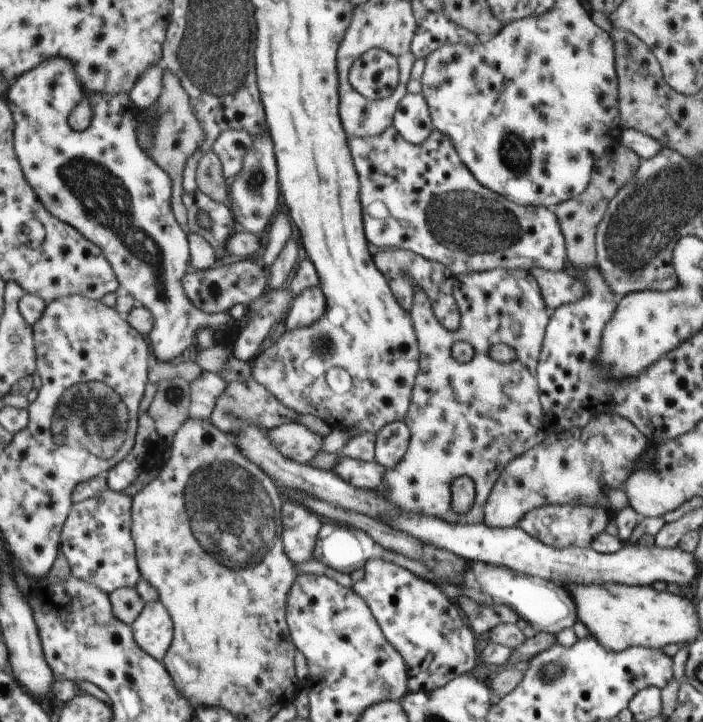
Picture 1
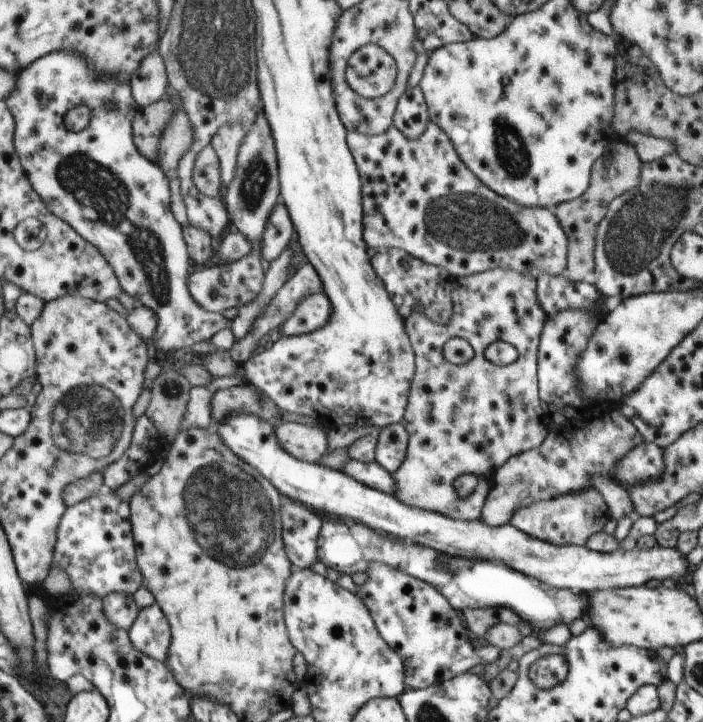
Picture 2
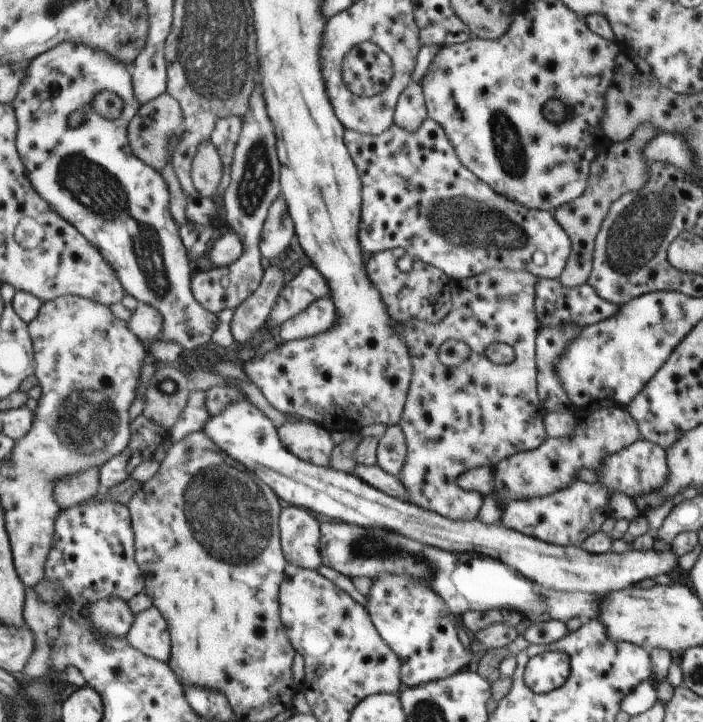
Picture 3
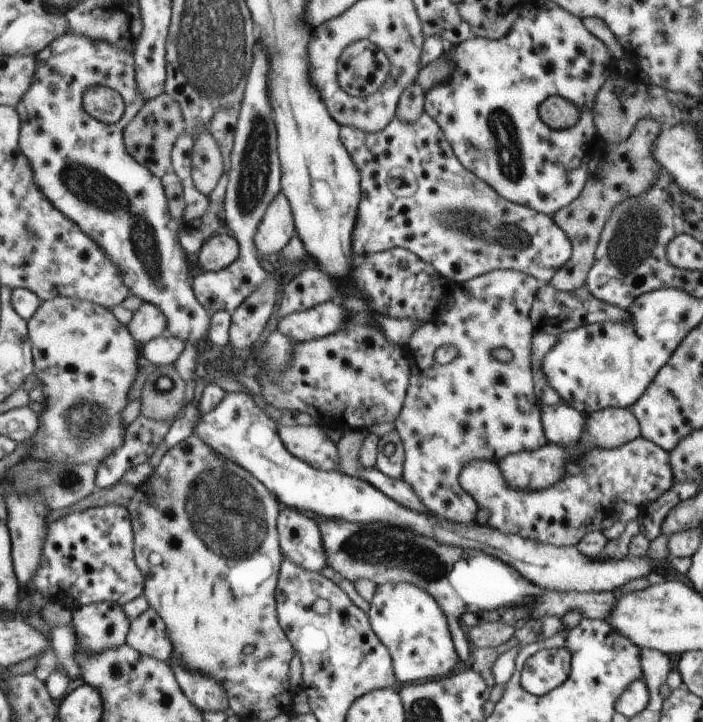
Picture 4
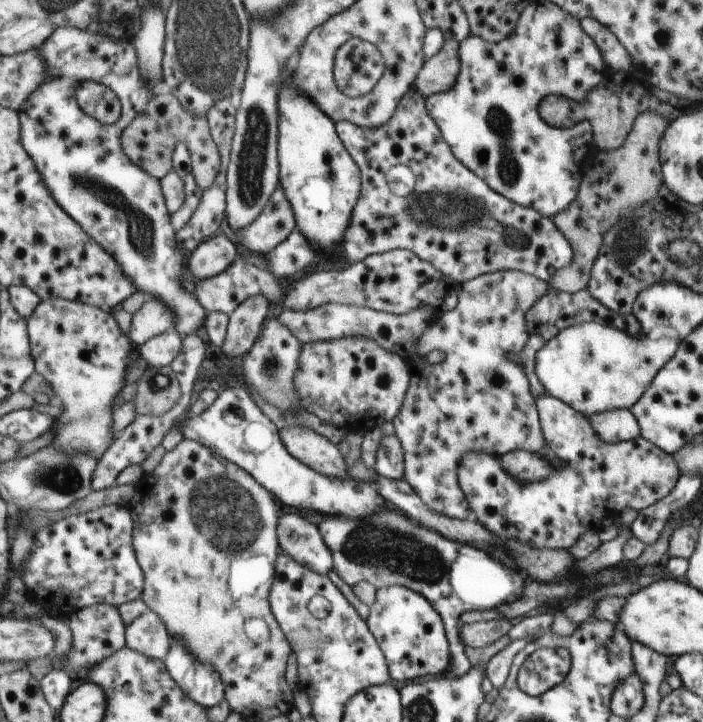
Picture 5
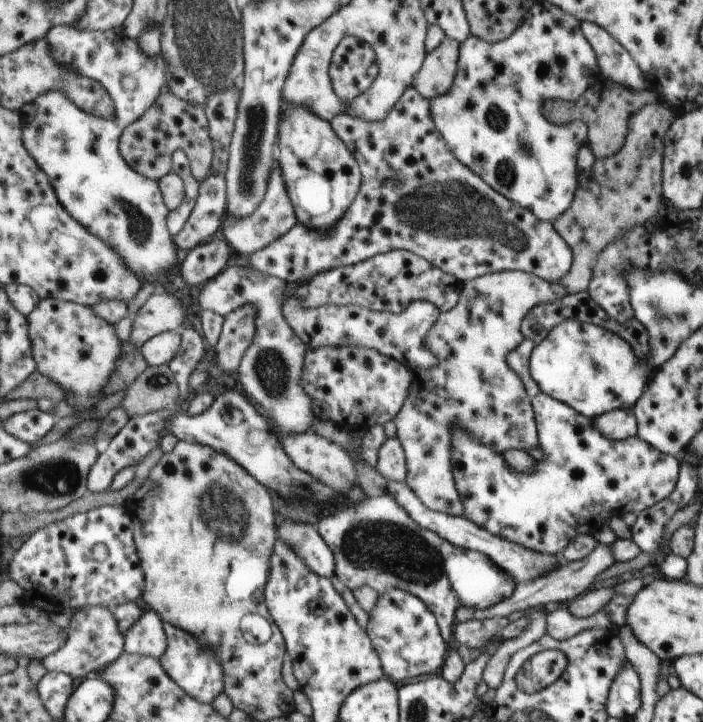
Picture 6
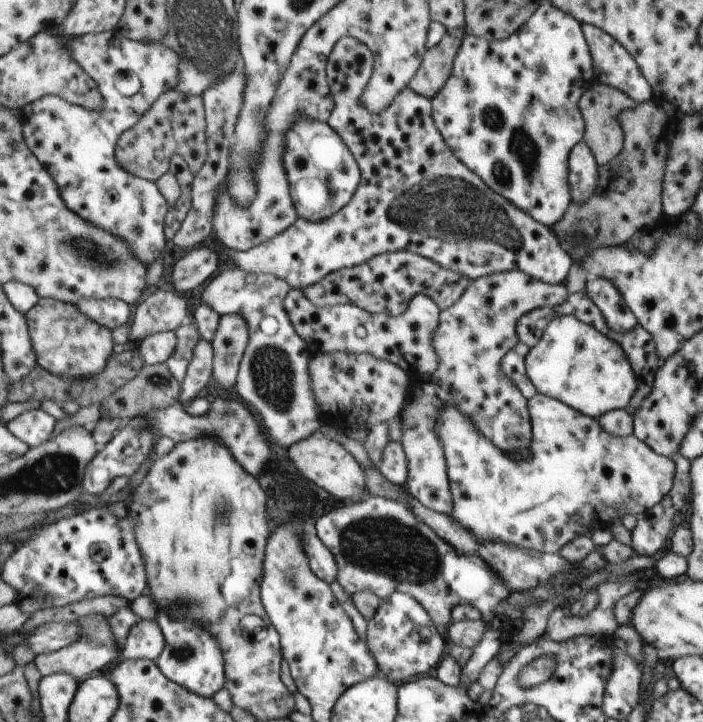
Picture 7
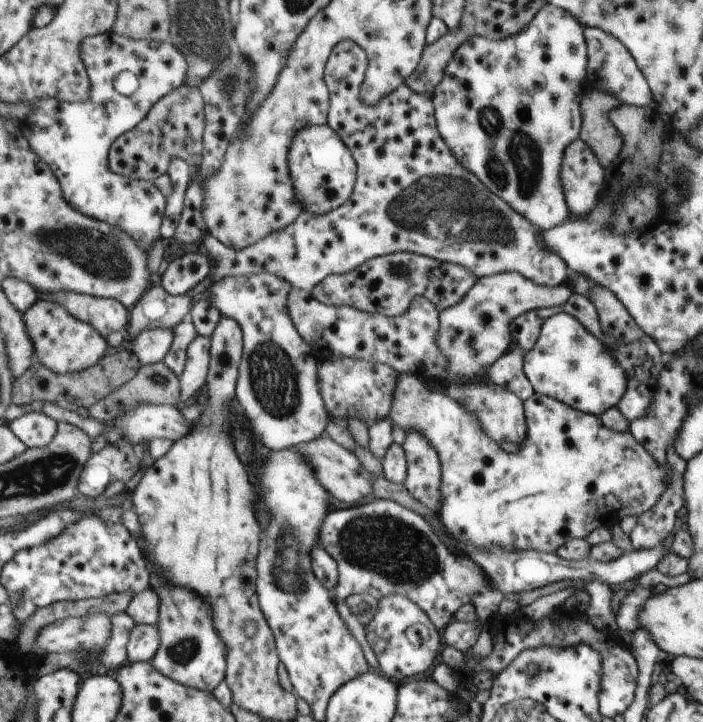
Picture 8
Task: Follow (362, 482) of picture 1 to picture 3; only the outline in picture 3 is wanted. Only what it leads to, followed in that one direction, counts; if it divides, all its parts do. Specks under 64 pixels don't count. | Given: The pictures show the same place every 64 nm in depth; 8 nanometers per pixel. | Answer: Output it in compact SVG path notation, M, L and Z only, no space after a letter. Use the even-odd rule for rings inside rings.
M356 464L351 470L351 474L376 490L383 492L386 496L397 498L401 501L409 501L408 491L401 485L398 478L387 475L378 468L377 464L372 466Z

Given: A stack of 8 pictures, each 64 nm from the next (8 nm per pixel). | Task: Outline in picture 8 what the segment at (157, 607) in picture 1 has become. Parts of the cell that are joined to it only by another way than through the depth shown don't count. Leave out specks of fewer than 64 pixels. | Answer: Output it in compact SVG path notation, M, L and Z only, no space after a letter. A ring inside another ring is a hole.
M136 624L128 642L128 662L152 661L159 648L161 648L159 626Z

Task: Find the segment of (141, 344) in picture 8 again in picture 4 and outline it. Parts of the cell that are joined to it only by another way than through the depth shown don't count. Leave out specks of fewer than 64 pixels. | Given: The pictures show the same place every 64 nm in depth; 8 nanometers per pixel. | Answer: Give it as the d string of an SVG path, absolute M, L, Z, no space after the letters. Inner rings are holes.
M166 333L144 344L142 350L146 363L152 368L175 365L182 357L183 350L186 350L186 343Z

